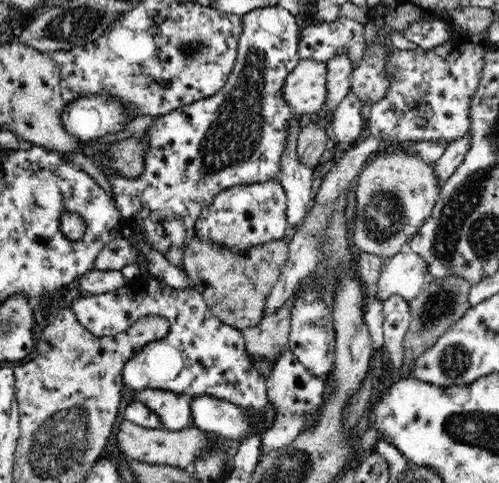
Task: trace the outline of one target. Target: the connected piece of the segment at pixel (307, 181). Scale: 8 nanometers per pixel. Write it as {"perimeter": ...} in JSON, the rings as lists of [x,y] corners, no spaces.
{"perimeter":[[[297,118],[291,122],[289,130],[289,149],[281,162],[280,183],[286,192],[286,219],[291,228],[302,225],[313,198],[313,178],[311,167],[297,161],[297,135],[301,127]]]}

